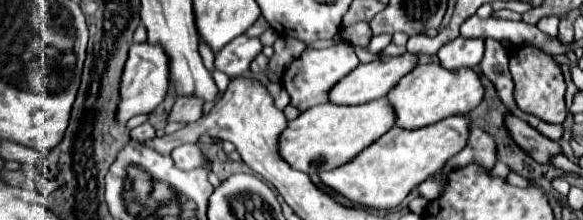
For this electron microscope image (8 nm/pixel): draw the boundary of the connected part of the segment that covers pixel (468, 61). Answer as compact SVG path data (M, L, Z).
M456 37L446 43L438 51L440 65L446 69L462 69L462 67L478 67L484 53L484 39L464 39Z

